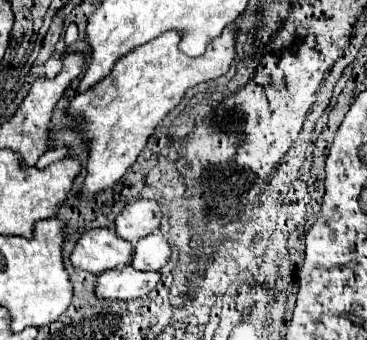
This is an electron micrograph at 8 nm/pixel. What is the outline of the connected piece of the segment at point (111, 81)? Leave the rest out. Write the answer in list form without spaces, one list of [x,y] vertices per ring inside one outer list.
[[[233,23],[227,25],[201,57],[187,57],[179,51],[179,33],[163,33],[117,61],[113,73],[109,73],[105,81],[99,81],[93,89],[77,95],[69,103],[65,117],[71,121],[71,129],[81,135],[89,153],[87,175],[79,193],[81,199],[93,199],[123,177],[131,163],[135,163],[157,123],[179,105],[189,87],[227,73],[235,57],[235,29]]]

